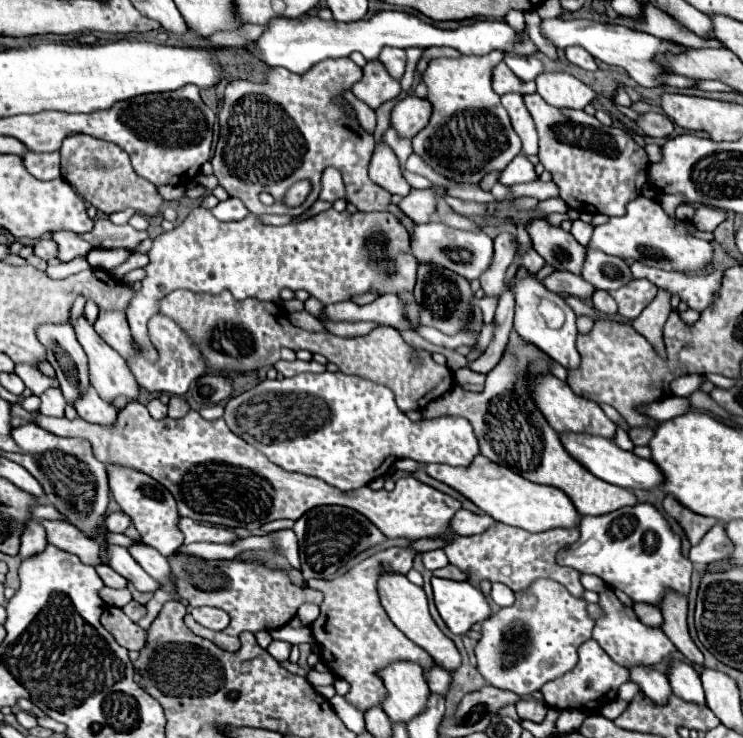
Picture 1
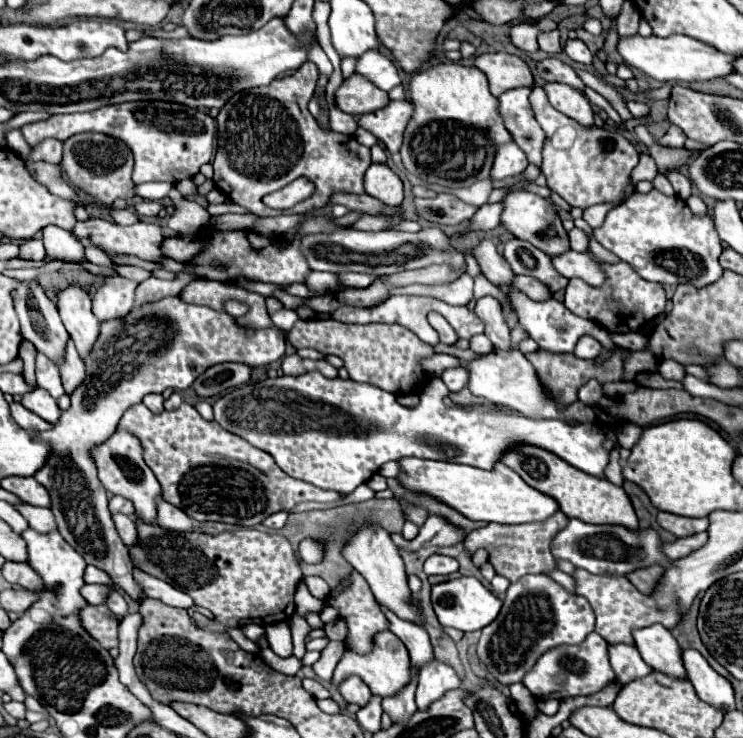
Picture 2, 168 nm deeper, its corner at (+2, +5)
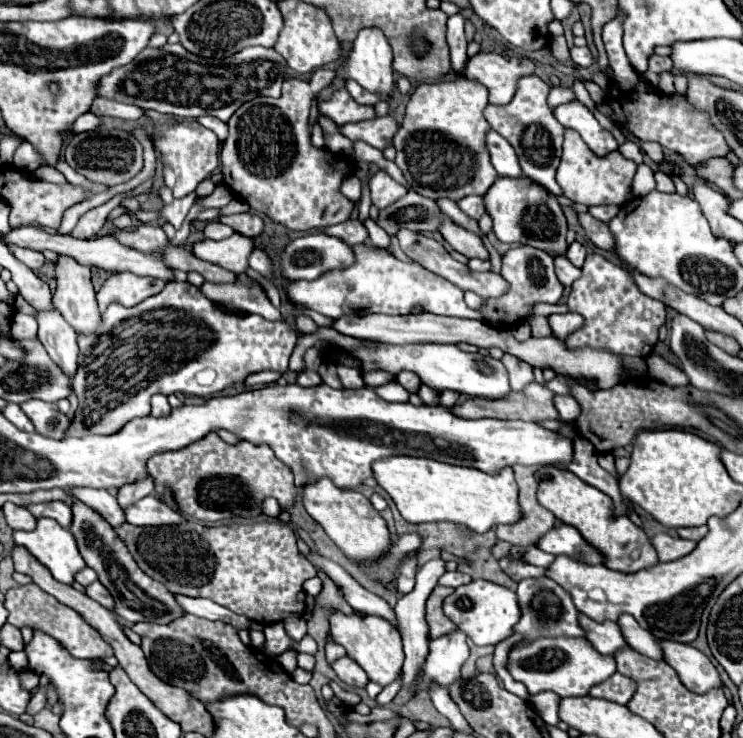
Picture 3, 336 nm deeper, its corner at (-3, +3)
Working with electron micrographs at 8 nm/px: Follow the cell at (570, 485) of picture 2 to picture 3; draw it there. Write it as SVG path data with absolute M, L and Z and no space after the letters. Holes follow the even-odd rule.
M556 465L540 467L534 473L534 477L538 481L540 505L552 511L556 519L576 527L588 543L600 549L606 555L606 567L614 571L622 571L622 573L636 573L636 571L654 567L658 563L658 555L650 539L646 537L644 529L634 525L626 515L614 515L614 503L606 493L584 483L572 471L556 467Z

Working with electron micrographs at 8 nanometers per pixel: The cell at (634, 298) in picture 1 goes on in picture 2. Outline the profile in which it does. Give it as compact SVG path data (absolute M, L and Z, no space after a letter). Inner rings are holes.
M511 239L505 245L503 257L507 259L515 275L529 275L547 285L551 293L557 293L559 289L567 287L567 279L555 271L551 257L529 245L529 241Z

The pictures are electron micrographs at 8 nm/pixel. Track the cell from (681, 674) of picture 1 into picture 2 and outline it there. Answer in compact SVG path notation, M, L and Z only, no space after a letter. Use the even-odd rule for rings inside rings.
M651 625L633 631L635 647L649 667L665 671L669 677L685 677L685 667L681 661L681 647L675 637L663 629L663 625Z

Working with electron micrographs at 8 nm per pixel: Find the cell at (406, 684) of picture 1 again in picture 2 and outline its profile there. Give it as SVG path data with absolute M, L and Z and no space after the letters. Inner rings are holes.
M379 631L373 639L373 649L365 655L353 651L351 647L345 647L341 661L335 667L333 683L339 685L341 679L345 679L353 673L359 675L367 683L371 693L389 697L389 693L397 693L397 689L401 689L401 685L405 685L405 681L409 681L409 653L405 653L405 647L401 645L401 641L397 641L397 637L393 637L393 633Z

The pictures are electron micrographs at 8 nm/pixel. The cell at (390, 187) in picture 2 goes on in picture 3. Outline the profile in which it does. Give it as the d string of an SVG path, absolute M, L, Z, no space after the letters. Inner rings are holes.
M378 171L370 179L370 197L378 209L396 203L406 193L408 193L408 189L402 187L400 183L396 183L394 179L390 179L390 175L386 175L384 171Z

